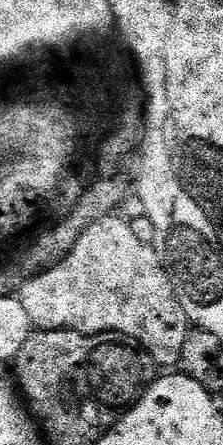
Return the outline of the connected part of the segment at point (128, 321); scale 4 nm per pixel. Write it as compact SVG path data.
M117 214L104 216L99 222L87 226L67 258L47 271L32 276L21 287L19 298L34 329L54 332L66 328L69 332L82 332L88 336L117 332L140 344L153 359L154 365L161 370L173 370L180 365L183 342L187 342L187 334L191 330L189 316L183 310L162 253L152 244L139 242L130 221Z

